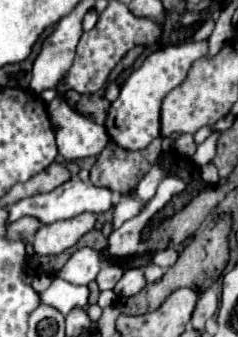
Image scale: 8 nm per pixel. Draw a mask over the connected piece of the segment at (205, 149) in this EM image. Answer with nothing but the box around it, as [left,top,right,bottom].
[192,132,220,166]

